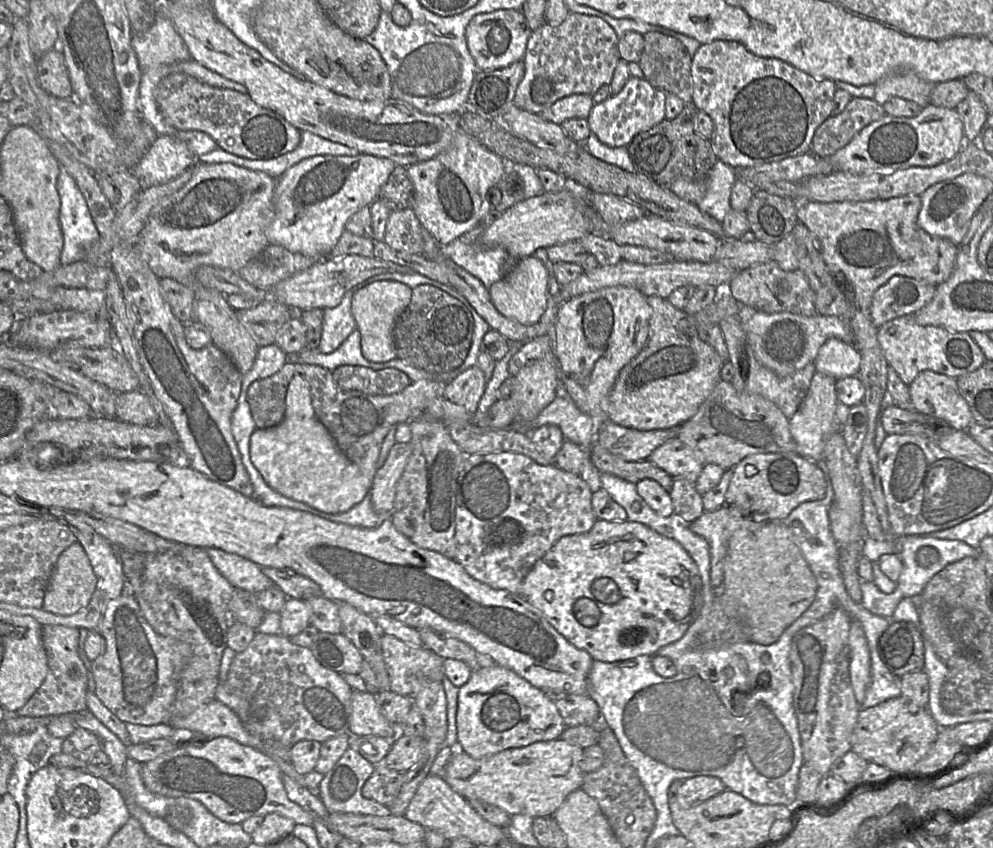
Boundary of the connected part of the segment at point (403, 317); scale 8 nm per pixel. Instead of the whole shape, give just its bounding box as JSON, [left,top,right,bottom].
[393,285,474,374]

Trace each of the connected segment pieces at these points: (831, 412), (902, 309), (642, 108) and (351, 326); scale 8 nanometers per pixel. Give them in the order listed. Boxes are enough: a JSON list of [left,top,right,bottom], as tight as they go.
[[789,371,840,462],[871,276,936,328],[587,76,666,147],[318,284,360,353]]

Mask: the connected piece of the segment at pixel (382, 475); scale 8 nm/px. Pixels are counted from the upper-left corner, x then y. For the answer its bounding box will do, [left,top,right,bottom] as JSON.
[370,442,412,513]

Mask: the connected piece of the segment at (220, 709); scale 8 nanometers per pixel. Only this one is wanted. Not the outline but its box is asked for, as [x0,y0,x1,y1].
[173,699,265,753]

